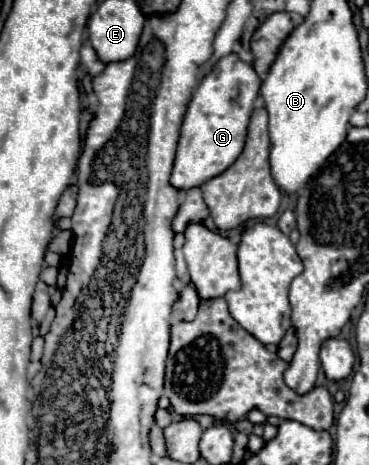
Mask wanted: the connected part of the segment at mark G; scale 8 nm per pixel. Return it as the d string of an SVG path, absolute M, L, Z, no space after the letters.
M235 53L223 57L213 71L195 89L181 125L181 137L171 175L171 185L179 191L201 187L209 179L221 175L241 155L247 135L253 101L259 91L255 69L243 63Z

